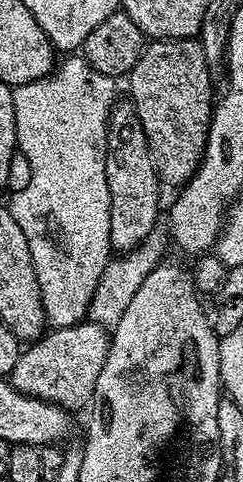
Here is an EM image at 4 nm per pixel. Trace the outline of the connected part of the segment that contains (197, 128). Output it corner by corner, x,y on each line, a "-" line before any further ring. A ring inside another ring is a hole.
197,38
146,43
139,62
135,62
129,71
127,96
133,101
139,122
143,122
143,134
147,134
151,162
155,162
157,176
166,189
177,190
184,186
205,157
215,103
213,80
209,72
211,66

